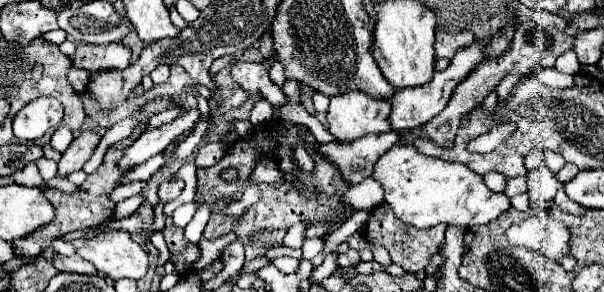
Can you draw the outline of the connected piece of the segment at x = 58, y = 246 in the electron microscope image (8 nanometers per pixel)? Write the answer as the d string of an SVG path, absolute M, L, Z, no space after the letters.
M62 237L53 240L51 248L58 255L71 256L75 254L75 249L72 244L65 242Z

